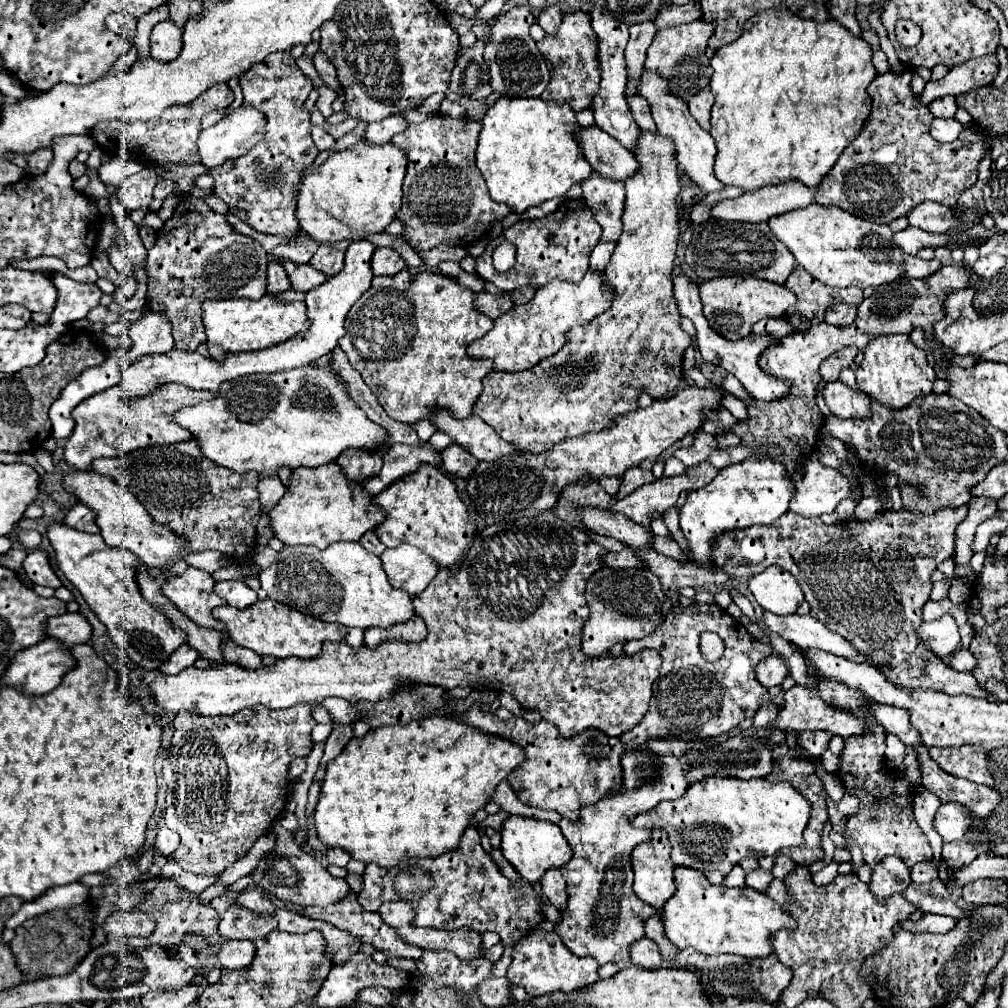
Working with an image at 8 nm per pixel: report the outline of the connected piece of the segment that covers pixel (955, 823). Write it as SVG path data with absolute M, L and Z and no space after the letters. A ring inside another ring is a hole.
M949 802L943 804L935 816L935 830L943 836L945 842L959 840L971 826L971 812L963 804Z

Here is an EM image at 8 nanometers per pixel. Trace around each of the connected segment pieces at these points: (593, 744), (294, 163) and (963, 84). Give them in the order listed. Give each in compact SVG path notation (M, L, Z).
M477 704L465 714L461 714L459 720L475 728L481 728L489 734L509 738L525 748L527 760L507 776L507 782L517 794L517 798L527 806L535 806L541 810L555 810L563 818L577 820L579 808L583 804L593 804L609 792L619 792L623 786L621 754L625 746L621 744L619 738L603 736L597 730L585 730L573 738L563 738L557 732L557 726L545 720L537 724L523 722L521 726L519 718L499 720L495 714L479 710Z
M275 52L269 56L269 60L253 64L253 68L241 76L241 90L243 106L253 106L265 114L265 138L245 156L227 160L223 166L209 172L215 180L213 192L227 204L231 214L255 230L287 238L299 236L301 228L295 218L295 186L301 182L301 172L311 166L319 154L309 132L311 116L303 106L309 92L313 90L313 82L299 70L295 58L289 52Z
M981 56L977 60L967 60L965 64L953 66L949 74L937 82L927 82L923 94L919 96L921 104L929 104L941 96L957 96L975 88L993 84L999 72L997 56Z

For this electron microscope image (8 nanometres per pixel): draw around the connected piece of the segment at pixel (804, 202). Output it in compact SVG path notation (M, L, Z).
M787 182L787 184L777 184L777 186L769 186L769 188L761 188L757 192L747 192L739 198L733 200L721 200L717 204L711 206L711 218L717 220L729 220L729 222L767 222L773 216L797 210L797 208L807 208L813 202L815 196L815 188L805 188L801 182Z

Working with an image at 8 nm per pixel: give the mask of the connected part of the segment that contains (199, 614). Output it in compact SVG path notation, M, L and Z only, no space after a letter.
M187 568L183 574L169 578L169 582L163 586L163 592L195 624L225 632L225 624L221 624L213 616L213 608L227 602L215 594L213 586L215 580L209 572L199 568Z

